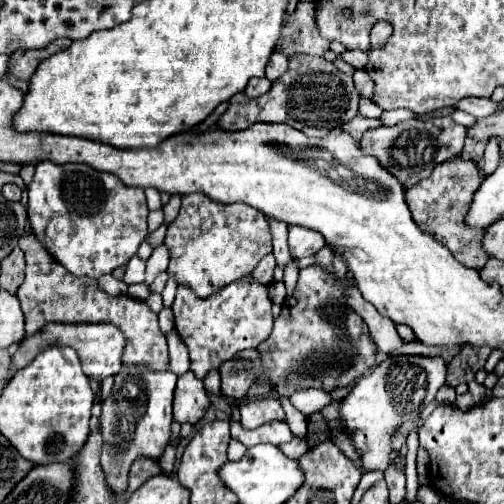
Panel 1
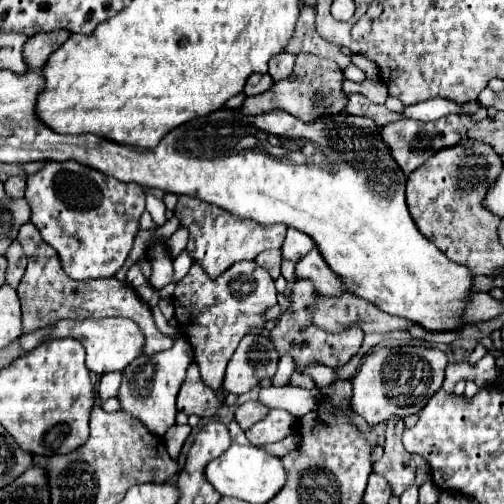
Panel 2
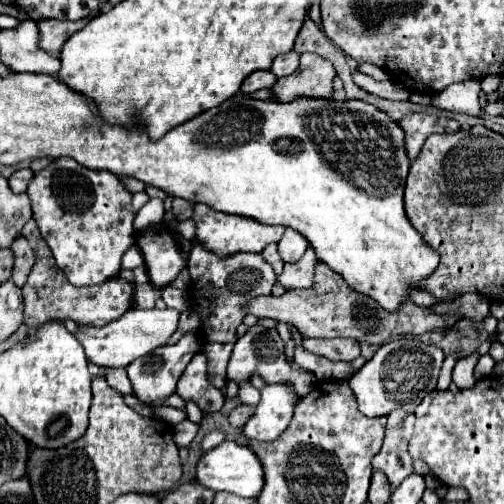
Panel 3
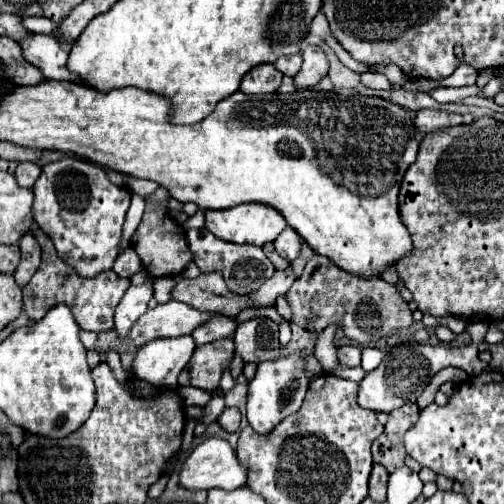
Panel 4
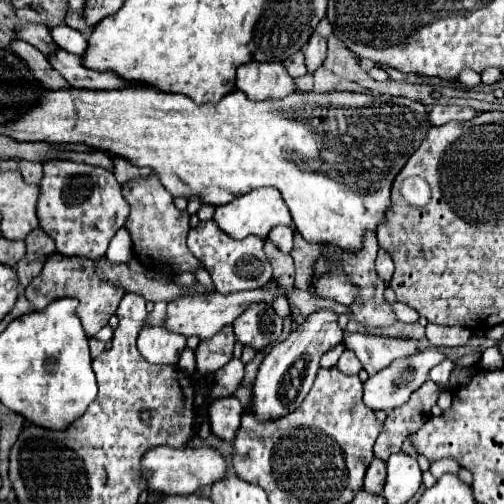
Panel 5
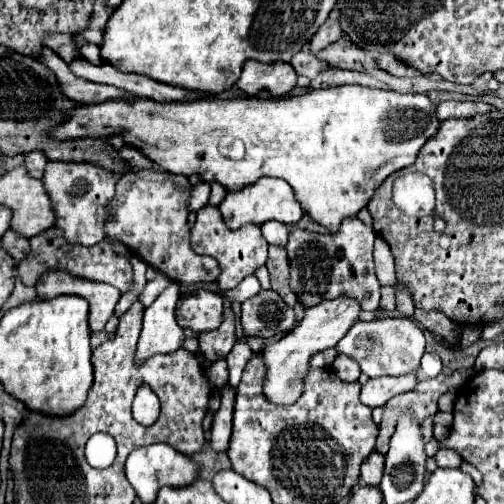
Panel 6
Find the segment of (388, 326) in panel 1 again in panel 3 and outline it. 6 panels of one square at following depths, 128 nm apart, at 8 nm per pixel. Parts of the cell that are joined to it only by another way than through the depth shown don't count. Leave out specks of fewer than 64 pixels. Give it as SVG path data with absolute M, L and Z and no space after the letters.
M308 248L306 254L294 262L294 264L284 264L284 274L280 274L278 282L286 288L312 288L314 286L314 268L318 264L318 258L314 254L314 248Z

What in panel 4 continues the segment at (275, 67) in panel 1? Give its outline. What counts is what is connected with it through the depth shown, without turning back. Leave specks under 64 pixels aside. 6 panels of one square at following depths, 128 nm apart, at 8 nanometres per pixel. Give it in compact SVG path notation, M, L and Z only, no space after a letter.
M300 54L282 56L282 58L278 58L278 60L274 62L274 66L276 66L276 70L280 70L280 72L286 74L286 76L294 76L294 74L300 70L300 66L302 66L302 56L300 56Z

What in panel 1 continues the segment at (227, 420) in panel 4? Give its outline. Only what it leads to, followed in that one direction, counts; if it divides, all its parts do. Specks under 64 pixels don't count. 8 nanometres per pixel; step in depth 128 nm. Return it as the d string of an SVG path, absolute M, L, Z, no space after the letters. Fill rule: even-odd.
M264 398L264 400L252 400L248 404L240 406L242 420L240 424L244 428L258 428L262 424L268 424L272 420L286 420L284 408L278 398ZM231 439L228 447L228 460L230 461L238 461L245 454L247 448L237 440Z

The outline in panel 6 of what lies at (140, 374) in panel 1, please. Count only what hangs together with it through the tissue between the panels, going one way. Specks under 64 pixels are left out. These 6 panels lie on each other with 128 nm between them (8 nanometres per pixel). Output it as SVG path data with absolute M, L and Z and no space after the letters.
M172 282L152 306L144 312L144 326L138 338L138 352L146 356L176 352L184 342L184 330L176 324L174 308L178 300L178 284Z

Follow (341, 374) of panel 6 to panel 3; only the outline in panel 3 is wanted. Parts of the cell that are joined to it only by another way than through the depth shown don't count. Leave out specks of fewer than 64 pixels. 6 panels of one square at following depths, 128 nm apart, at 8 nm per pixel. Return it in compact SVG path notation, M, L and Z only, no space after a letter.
M302 334L302 346L318 356L324 356L332 362L350 362L360 356L360 342L350 338L308 338Z

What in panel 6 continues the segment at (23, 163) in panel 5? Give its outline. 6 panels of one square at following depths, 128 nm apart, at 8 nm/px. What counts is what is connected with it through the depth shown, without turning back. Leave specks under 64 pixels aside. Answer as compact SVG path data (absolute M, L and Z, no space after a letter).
M30 152L30 154L26 154L26 158L24 158L24 166L26 166L26 170L28 170L28 174L30 174L32 178L42 178L46 162L48 162L48 160L46 160L46 156L44 156L42 152Z

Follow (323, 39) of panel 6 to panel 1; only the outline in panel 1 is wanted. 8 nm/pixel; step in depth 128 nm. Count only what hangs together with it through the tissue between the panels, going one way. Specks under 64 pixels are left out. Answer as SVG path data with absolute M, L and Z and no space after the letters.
M296 54L290 58L288 70L280 76L280 80L272 82L272 88L264 96L248 98L242 92L232 96L228 110L218 118L218 126L224 130L246 130L256 122L282 122L304 132L306 136L324 138L358 114L358 100L360 94L352 76L340 72L322 56Z

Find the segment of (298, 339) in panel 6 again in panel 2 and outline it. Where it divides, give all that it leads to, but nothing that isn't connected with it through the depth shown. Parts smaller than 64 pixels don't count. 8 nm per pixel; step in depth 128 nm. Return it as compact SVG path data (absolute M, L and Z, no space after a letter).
M270 410L270 414L246 430L246 438L252 446L272 444L284 440L296 430L296 418L286 410Z

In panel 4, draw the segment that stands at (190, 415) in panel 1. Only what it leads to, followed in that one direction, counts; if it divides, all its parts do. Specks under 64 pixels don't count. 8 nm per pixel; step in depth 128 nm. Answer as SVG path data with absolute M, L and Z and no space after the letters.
M232 338L214 340L210 344L198 346L188 368L180 374L180 384L188 384L210 394L220 390L220 376L226 362L235 355L235 345Z

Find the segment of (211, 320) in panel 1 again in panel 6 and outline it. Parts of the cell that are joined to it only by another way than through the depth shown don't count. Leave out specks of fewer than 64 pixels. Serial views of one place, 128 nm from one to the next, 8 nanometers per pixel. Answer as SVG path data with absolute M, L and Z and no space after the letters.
M204 206L198 212L196 224L190 232L190 244L192 250L204 256L212 256L218 266L220 266L220 276L218 276L218 286L222 290L230 290L236 288L246 276L252 276L260 266L266 264L266 256L268 256L268 242L264 240L260 228L256 228L254 224L246 224L244 228L240 228L238 232L232 232L226 228L224 220L220 218L218 208L214 206Z

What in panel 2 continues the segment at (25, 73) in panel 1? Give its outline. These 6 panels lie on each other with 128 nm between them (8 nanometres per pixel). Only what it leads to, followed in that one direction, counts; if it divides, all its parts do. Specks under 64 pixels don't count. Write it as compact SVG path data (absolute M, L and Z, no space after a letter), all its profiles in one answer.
M40 32L34 38L28 38L28 42L24 44L24 62L28 64L30 70L34 68L42 68L48 60L48 56L58 50L64 40L70 38L70 32Z

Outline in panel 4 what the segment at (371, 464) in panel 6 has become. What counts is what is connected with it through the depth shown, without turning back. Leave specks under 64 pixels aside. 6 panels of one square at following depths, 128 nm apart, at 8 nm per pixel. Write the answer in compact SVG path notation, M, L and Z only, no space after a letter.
M374 464L372 474L370 474L370 498L376 502L384 502L386 484L388 484L388 472L380 464Z

